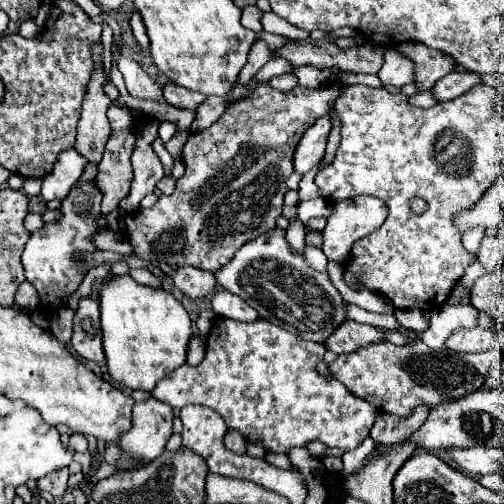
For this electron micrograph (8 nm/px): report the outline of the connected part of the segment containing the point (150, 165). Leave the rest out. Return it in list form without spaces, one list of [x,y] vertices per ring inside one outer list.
[[[146,119],[146,123],[140,125],[140,135],[136,135],[136,145],[132,151],[132,167],[134,167],[132,189],[128,197],[122,199],[120,203],[120,209],[126,213],[136,211],[140,207],[140,199],[153,193],[158,181],[164,177],[162,163],[152,149],[152,143],[156,139],[158,139],[158,121]]]

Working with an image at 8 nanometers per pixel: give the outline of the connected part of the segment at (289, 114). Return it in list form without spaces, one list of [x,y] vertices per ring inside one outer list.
[[[334,81],[326,89],[304,89],[296,85],[292,91],[282,93],[262,83],[250,97],[230,105],[210,129],[190,133],[182,151],[186,171],[178,179],[174,193],[162,195],[152,209],[140,207],[138,215],[132,213],[126,217],[126,235],[136,255],[142,259],[160,259],[168,265],[178,261],[178,265],[192,265],[214,273],[228,265],[242,245],[262,233],[274,231],[276,219],[282,215],[284,193],[288,191],[286,179],[294,173],[296,145],[316,119],[332,111],[334,103],[344,93],[342,85],[342,81]]]

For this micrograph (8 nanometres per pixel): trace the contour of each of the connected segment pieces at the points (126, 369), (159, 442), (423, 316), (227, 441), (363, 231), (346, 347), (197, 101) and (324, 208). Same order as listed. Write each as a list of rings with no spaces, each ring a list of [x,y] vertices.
[[[126,273],[102,281],[98,299],[106,363],[114,381],[130,389],[152,391],[164,375],[186,361],[192,323],[184,305],[170,291],[140,285]]]
[[[150,397],[148,401],[136,403],[134,413],[132,413],[132,427],[126,433],[122,433],[118,439],[120,447],[124,449],[128,457],[132,457],[134,461],[138,459],[140,465],[148,465],[166,449],[166,443],[172,437],[172,417],[174,417],[172,407],[168,403],[156,401],[154,397]]]
[[[402,309],[396,311],[396,321],[408,329],[414,329],[414,333],[424,333],[430,327],[430,313],[422,309]]]
[[[228,429],[224,435],[224,445],[234,453],[246,453],[246,441],[238,431],[234,433],[232,429]]]
[[[362,195],[362,197],[352,197],[348,201],[340,201],[332,207],[332,215],[328,217],[328,223],[322,231],[322,251],[324,255],[328,257],[328,261],[344,261],[350,253],[350,247],[354,241],[362,239],[364,235],[370,235],[372,231],[380,229],[384,219],[388,217],[388,207],[382,199],[378,197],[368,197],[368,195]]]
[[[344,321],[326,341],[324,341],[324,347],[328,351],[334,351],[336,355],[340,353],[352,353],[368,343],[376,343],[376,341],[382,341],[384,335],[370,327],[370,325],[360,325],[360,323],[354,323],[354,321]]]
[[[164,87],[164,99],[174,107],[190,111],[196,111],[206,101],[206,97],[202,97],[200,93],[192,93],[182,87]]]
[[[322,197],[304,201],[304,203],[298,205],[298,215],[300,215],[300,221],[306,227],[309,219],[314,217],[328,217],[330,215],[330,203],[324,201]]]

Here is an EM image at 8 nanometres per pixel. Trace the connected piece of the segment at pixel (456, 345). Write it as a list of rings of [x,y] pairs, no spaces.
[[[474,327],[474,329],[458,329],[446,339],[446,347],[462,353],[480,353],[492,347],[492,329]]]

